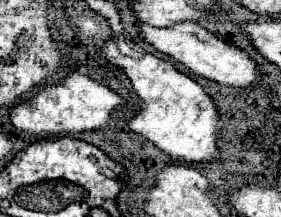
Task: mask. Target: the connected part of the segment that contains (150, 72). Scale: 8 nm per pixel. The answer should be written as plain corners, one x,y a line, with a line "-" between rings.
108,42
102,48
102,54
128,74
136,94
144,100
142,112
128,122
132,132
146,136
162,152
170,154
178,162
204,164
220,156
220,148
216,146
220,116
210,94
194,78
182,74
170,62
160,60
148,52
140,56
124,56
116,42

